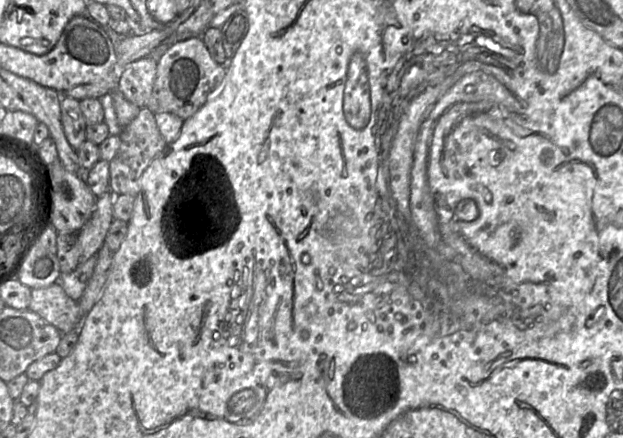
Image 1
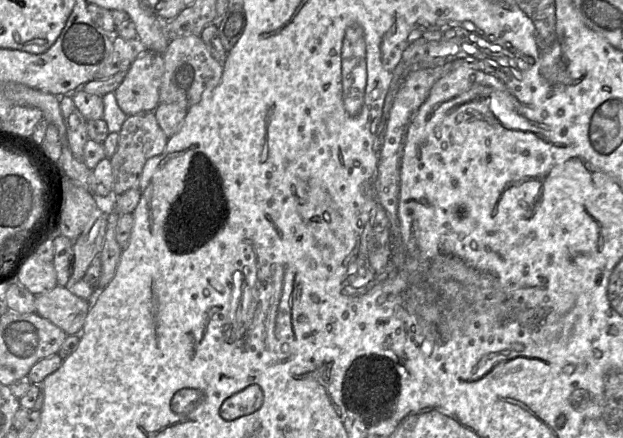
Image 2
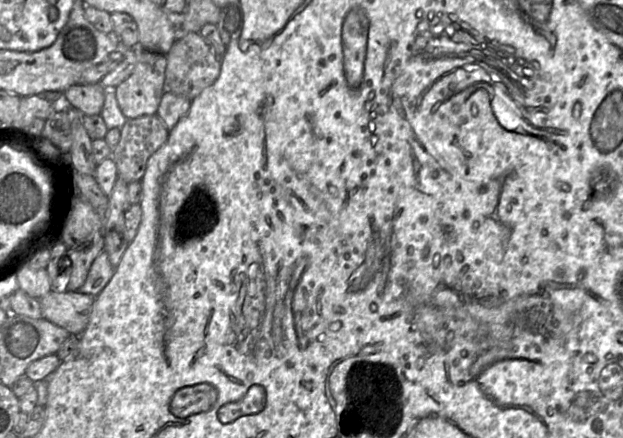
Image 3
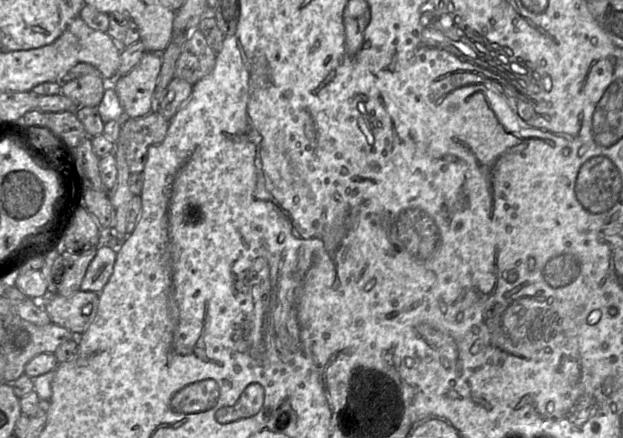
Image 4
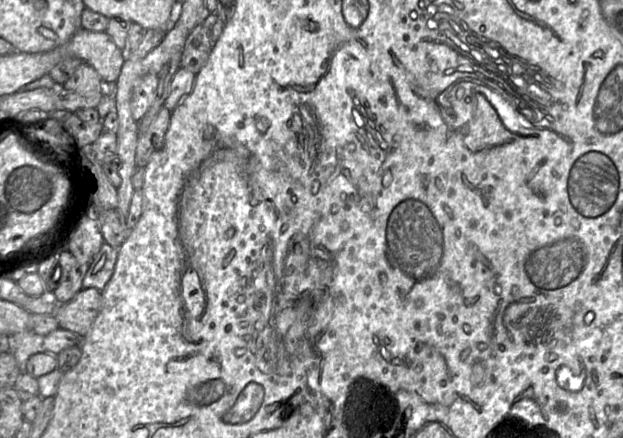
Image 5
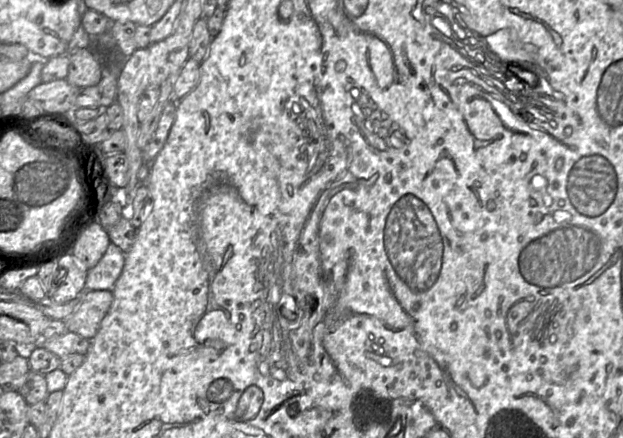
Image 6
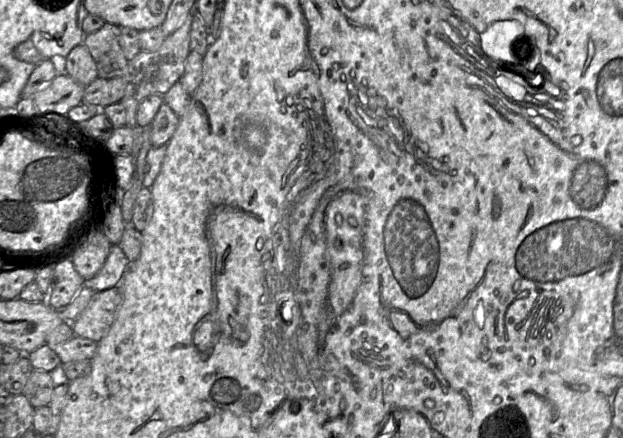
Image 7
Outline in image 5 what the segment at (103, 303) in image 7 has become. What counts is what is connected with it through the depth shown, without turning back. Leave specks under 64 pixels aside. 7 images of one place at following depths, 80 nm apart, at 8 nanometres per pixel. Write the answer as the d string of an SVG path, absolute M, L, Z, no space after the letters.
M88 288L79 291L69 302L58 305L56 307L56 310L54 311L54 314L49 315L54 315L54 317L57 319L59 323L60 328L70 330L75 334L77 334L78 336L84 337L89 332L94 321L99 315L101 307L102 307L102 292L96 288Z

